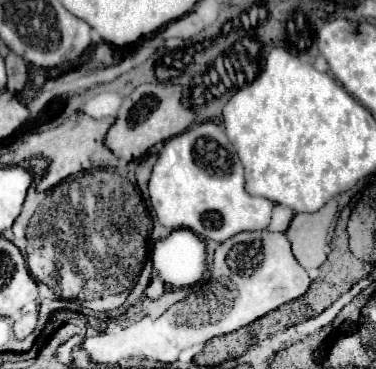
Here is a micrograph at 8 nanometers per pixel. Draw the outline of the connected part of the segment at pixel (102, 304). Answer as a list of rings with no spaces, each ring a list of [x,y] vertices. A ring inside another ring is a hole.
[[[127,291],[123,293],[115,293],[115,295],[105,295],[105,297],[99,297],[99,299],[91,299],[91,301],[79,301],[83,303],[85,307],[93,309],[93,311],[111,311],[111,309],[117,309],[119,305],[125,303],[127,299]]]

